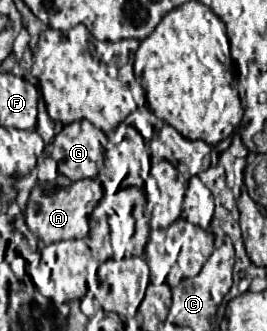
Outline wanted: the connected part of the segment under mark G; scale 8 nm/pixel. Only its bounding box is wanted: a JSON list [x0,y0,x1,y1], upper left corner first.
[49,120,103,180]

